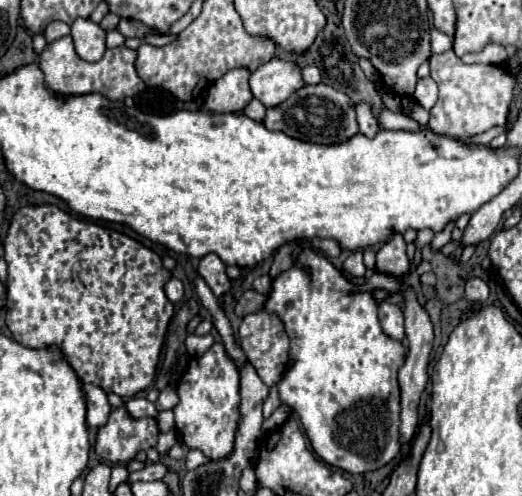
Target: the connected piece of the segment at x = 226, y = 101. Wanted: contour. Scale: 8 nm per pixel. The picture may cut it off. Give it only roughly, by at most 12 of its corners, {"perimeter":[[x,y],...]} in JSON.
{"perimeter":[[246,69],[210,87],[210,113],[240,113],[252,99]]}

